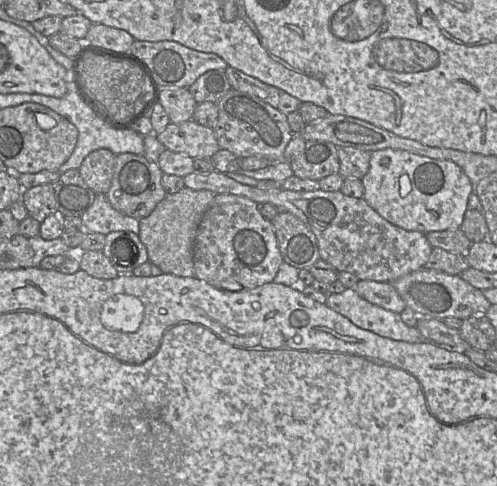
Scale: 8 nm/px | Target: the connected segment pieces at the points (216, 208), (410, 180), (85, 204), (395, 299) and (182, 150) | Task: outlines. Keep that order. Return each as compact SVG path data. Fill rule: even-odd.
M216 194L198 225L193 262L198 279L217 289L240 291L272 282L284 261L272 221L261 215L256 202L244 196Z
M384 148L371 153L368 172L361 179L363 198L382 218L407 231L423 234L460 229L474 186L463 170L449 160L432 159L405 150Z
M78 169L61 173L52 184L58 204L58 215L82 216L92 205L96 193L87 186Z
M359 280L355 291L368 302L386 310L400 314L406 308L406 303L389 282Z
M193 119L181 123L170 122L161 132L154 132L166 149L194 158L212 158L220 149L213 128Z

